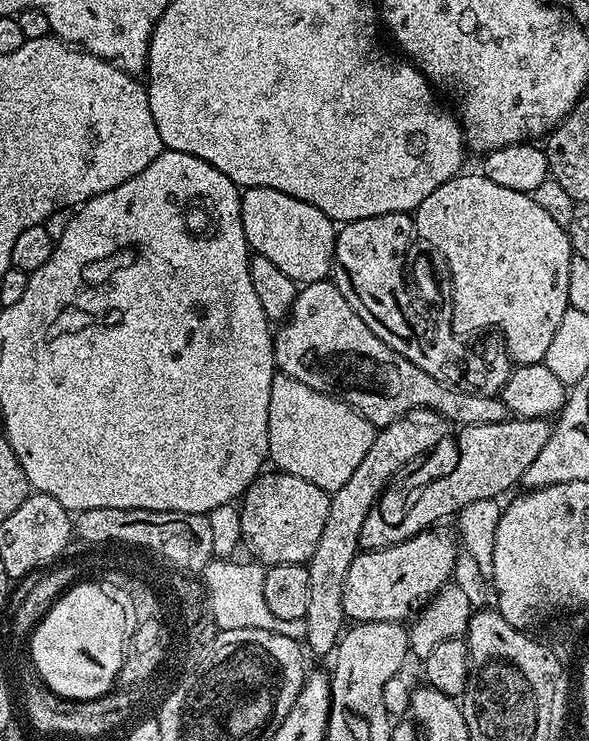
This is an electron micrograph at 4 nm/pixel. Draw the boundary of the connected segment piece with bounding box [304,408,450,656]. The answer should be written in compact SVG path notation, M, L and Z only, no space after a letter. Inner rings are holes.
M415 408L402 418L390 422L379 429L374 438L374 446L358 462L350 479L342 482L337 492L331 493L326 514L326 526L322 526L322 538L306 567L310 574L310 602L306 606L304 620L308 630L305 641L309 653L324 656L333 651L340 643L340 637L346 628L346 617L342 610L342 586L346 582L346 570L354 562L357 552L361 551L360 534L362 521L370 514L370 506L379 498L388 481L403 473L411 460L427 454L436 448L448 436L449 421L429 408ZM312 651L312 652L311 652Z

